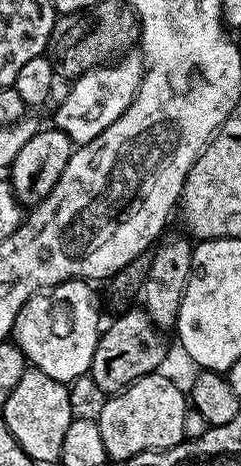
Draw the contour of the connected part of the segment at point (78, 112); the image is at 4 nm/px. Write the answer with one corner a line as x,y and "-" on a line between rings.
129,53
121,56
126,58
121,58
110,66
98,64
92,70
78,73
74,77
78,78
74,80
73,87
58,104
57,111
53,114
52,125
61,130
77,146
86,146
88,142
95,140
95,136
111,128
111,124
115,124
115,120
119,120
119,116
127,112
131,100
135,100
145,68
140,53

